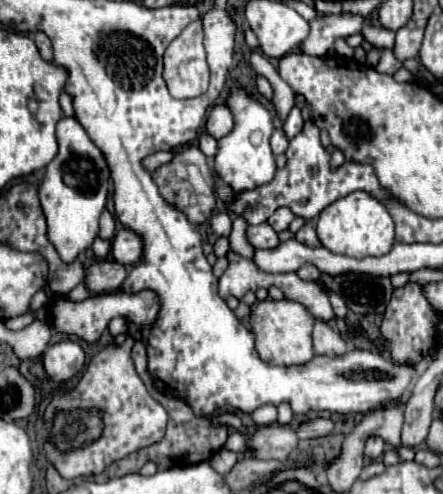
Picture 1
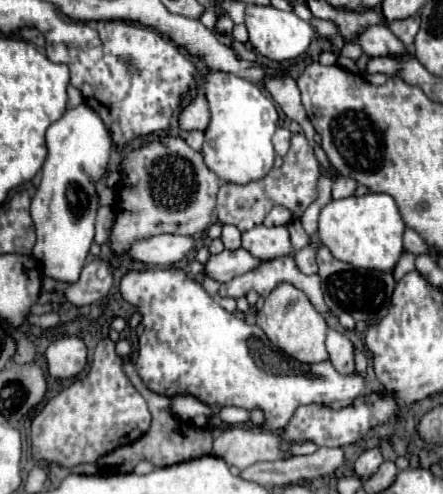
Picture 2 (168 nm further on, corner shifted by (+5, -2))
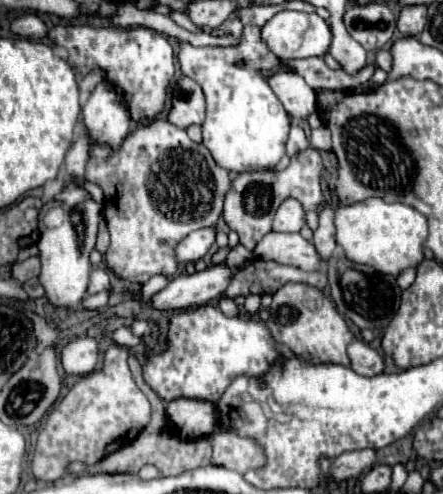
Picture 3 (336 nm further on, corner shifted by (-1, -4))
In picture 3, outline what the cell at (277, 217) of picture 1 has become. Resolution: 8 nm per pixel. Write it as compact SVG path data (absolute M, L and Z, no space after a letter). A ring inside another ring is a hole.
M285 199L275 213L273 231L283 231L283 233L299 231L303 223L305 223L305 211L301 203L297 199Z

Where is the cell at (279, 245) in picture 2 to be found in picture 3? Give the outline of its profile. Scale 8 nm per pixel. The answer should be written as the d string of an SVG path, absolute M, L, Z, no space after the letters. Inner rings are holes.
M267 233L255 247L255 257L265 261L277 261L283 265L293 265L305 271L321 271L323 259L319 257L315 245L303 239L299 233Z

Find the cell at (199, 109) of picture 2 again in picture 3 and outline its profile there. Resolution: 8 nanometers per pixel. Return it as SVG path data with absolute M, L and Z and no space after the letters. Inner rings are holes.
M181 75L173 85L171 111L167 115L167 121L181 129L187 129L189 125L195 123L201 125L203 119L205 119L205 95L193 79Z

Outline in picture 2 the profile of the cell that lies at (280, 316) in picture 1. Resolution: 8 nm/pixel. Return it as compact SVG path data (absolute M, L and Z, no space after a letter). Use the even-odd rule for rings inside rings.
M289 283L279 285L263 303L263 309L257 313L255 323L265 331L267 339L275 343L283 353L291 355L293 359L301 363L319 363L329 359L325 351L325 333L327 333L327 323L321 313L313 309L309 303L307 295L299 289L295 289Z

